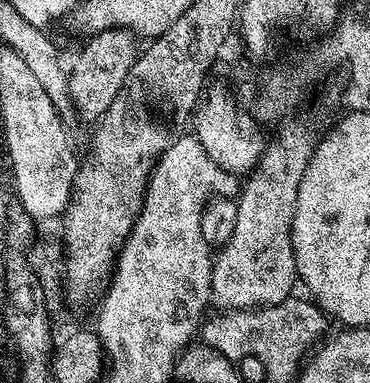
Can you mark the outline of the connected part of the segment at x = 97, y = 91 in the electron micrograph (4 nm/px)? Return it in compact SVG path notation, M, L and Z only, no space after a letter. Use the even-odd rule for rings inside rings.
M124 28L97 32L85 41L86 45L79 50L74 65L69 65L71 96L83 121L98 121L106 113L108 106L112 106L116 94L120 94L124 78L128 78L128 70L132 70L132 62L140 51L139 45L134 45L134 40L136 41L135 33Z

